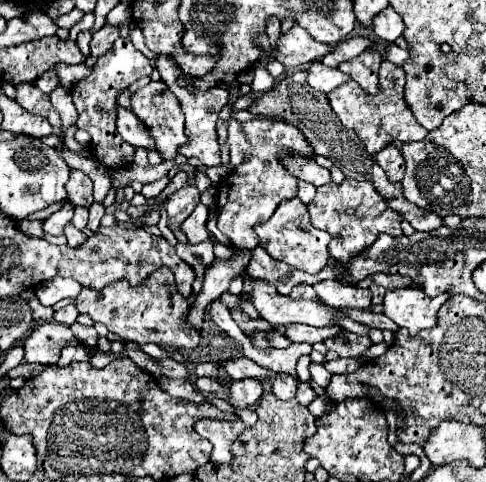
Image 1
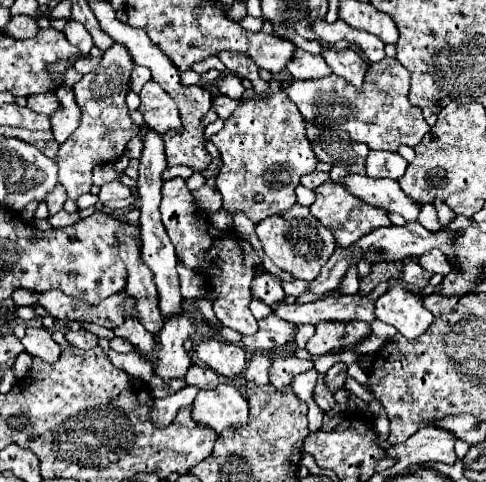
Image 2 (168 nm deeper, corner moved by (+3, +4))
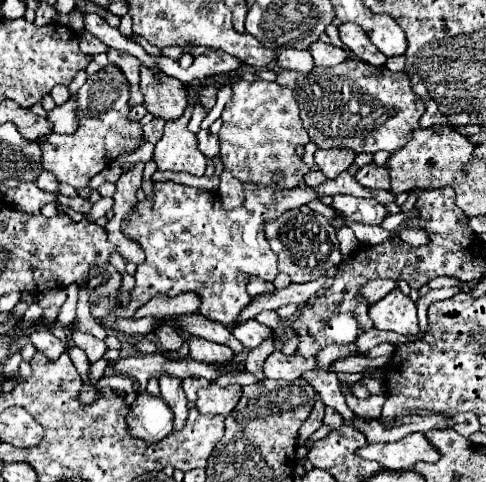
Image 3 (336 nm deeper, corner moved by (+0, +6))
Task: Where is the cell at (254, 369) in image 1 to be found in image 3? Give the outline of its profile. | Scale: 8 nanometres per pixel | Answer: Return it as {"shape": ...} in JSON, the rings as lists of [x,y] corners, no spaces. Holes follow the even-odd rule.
{"shape":[[[190,338],[188,340],[188,356],[196,362],[210,362],[210,364],[216,364],[216,360],[234,360],[234,354],[228,346],[222,346],[222,344],[214,344],[214,342],[208,342],[204,338]]]}

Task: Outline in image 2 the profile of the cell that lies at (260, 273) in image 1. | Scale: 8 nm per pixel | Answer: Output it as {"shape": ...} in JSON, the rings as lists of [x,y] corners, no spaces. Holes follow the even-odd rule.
{"shape":[[[257,268],[251,290],[265,304],[273,306],[273,304],[277,304],[277,302],[281,302],[285,298],[285,292],[283,292],[283,286],[281,284],[283,284],[283,280],[279,276],[273,276],[265,268]]]}

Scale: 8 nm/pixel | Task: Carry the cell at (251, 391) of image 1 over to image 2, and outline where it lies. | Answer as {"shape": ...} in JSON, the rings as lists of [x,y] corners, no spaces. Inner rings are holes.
{"shape":[[[253,356],[249,366],[245,368],[245,382],[257,384],[257,386],[265,386],[269,384],[269,366],[271,360],[267,356]]]}

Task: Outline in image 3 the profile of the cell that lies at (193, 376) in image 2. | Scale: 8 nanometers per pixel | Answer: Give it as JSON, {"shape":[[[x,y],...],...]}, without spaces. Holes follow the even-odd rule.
{"shape":[[[182,380],[182,390],[186,392],[186,398],[188,398],[190,402],[194,402],[198,388],[208,386],[208,384],[210,384],[208,380]]]}

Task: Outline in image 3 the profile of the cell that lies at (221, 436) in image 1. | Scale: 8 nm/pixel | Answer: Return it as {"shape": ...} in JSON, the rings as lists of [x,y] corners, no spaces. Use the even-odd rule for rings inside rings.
{"shape":[[[214,382],[214,384],[198,390],[196,408],[202,414],[222,414],[222,416],[228,416],[234,410],[234,406],[238,404],[240,396],[242,396],[242,386],[240,384],[218,386]]]}

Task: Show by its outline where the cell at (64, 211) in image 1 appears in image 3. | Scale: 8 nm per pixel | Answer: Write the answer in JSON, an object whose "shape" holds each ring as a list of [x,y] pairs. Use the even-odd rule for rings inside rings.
{"shape":[[[42,172],[36,180],[34,180],[34,184],[40,188],[40,190],[44,190],[44,192],[58,192],[58,180],[56,180],[56,176],[52,176],[50,172]]]}

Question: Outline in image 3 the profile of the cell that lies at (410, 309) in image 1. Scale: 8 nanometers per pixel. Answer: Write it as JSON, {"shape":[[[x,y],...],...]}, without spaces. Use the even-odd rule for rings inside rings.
{"shape":[[[394,288],[382,300],[370,306],[370,318],[376,330],[396,332],[396,334],[418,334],[418,318],[414,302]]]}

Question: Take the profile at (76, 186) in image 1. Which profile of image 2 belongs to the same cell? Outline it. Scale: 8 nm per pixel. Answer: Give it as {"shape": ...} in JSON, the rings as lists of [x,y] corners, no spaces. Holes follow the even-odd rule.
{"shape":[[[115,42],[101,58],[99,72],[85,74],[75,86],[75,98],[81,108],[79,128],[59,146],[59,156],[55,158],[59,166],[59,184],[65,186],[71,200],[77,200],[81,194],[89,192],[92,182],[92,170],[95,164],[107,164],[123,156],[125,146],[131,138],[139,134],[139,126],[129,118],[129,108],[125,104],[127,82],[135,62],[127,46]]]}

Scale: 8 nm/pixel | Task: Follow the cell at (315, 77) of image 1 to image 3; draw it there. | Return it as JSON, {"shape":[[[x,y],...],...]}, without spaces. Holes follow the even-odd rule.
{"shape":[[[282,48],[278,52],[278,68],[282,68],[282,70],[298,70],[298,72],[312,72],[314,60],[312,60],[308,50]]]}

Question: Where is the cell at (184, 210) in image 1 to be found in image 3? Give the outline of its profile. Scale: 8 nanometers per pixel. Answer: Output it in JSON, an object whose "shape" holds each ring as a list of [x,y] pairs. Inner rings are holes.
{"shape":[[[342,172],[338,178],[326,180],[316,188],[272,190],[258,184],[254,186],[254,190],[244,192],[244,202],[236,210],[224,210],[220,196],[210,190],[182,186],[178,182],[156,182],[152,196],[136,202],[136,206],[120,226],[122,234],[138,242],[146,254],[144,262],[138,264],[134,274],[136,284],[130,290],[132,298],[124,308],[120,306],[118,296],[110,298],[90,294],[92,316],[100,320],[106,316],[106,312],[112,310],[116,318],[132,318],[134,312],[154,294],[166,294],[172,298],[184,292],[194,292],[202,302],[198,312],[204,318],[230,326],[236,322],[238,312],[242,312],[250,302],[250,296],[246,294],[246,276],[254,274],[262,280],[272,282],[278,274],[276,256],[274,252],[270,252],[270,246],[264,246],[262,242],[264,222],[278,218],[286,210],[300,208],[310,200],[336,194],[376,198],[380,204],[394,202],[394,194],[390,190],[364,188],[350,172]]]}

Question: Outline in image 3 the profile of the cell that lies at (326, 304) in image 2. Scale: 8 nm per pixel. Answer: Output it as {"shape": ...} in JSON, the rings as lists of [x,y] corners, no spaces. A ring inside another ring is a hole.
{"shape":[[[372,280],[372,282],[368,282],[364,288],[362,288],[362,296],[370,302],[370,304],[374,304],[374,302],[378,302],[380,298],[384,298],[390,290],[394,290],[396,288],[396,282],[394,280]]]}

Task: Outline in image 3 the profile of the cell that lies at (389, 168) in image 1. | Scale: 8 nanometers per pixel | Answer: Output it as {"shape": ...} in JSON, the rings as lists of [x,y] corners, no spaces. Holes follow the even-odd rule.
{"shape":[[[366,164],[364,168],[358,170],[356,180],[366,186],[366,188],[374,188],[374,190],[390,190],[390,176],[388,170],[384,166],[376,166],[376,164]]]}

